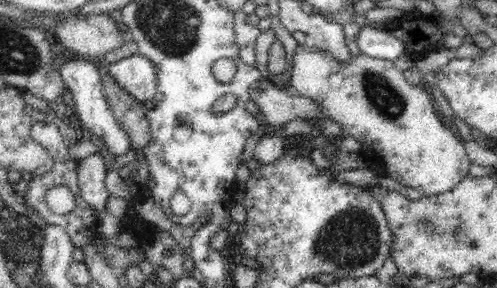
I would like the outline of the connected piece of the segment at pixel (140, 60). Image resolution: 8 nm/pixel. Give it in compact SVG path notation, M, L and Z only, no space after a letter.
M134 54L120 59L107 67L107 73L141 104L156 95L156 65L147 57Z

